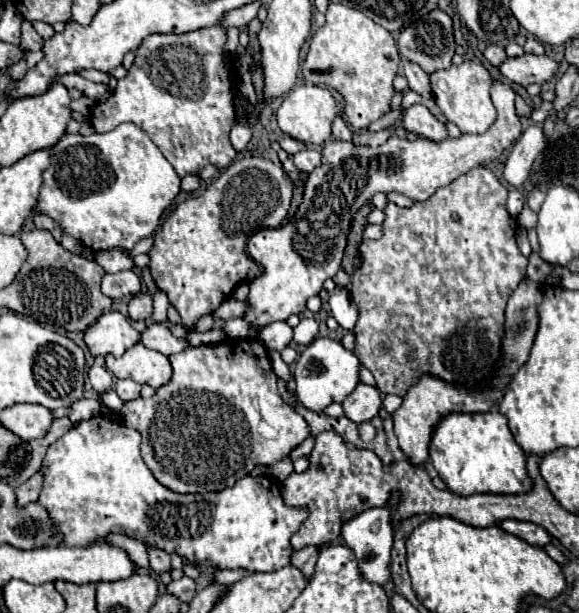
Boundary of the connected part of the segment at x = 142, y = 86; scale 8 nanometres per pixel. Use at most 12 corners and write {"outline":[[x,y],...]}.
{"outline":[[226,29],[148,35],[96,131],[136,123],[180,177],[236,151]]}

